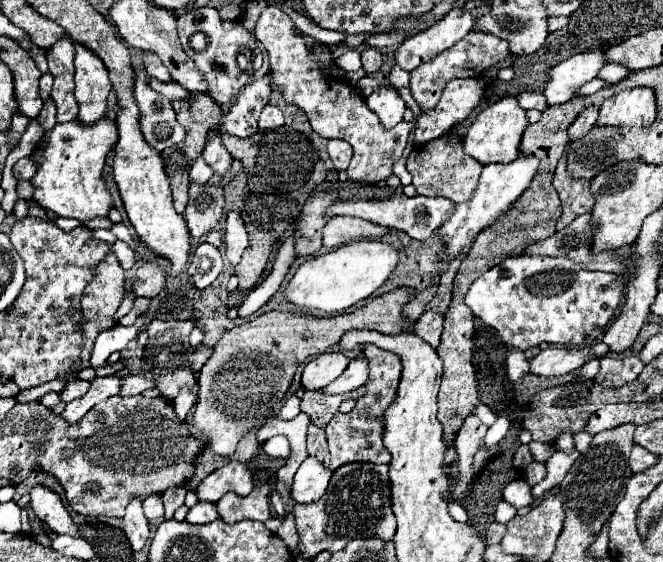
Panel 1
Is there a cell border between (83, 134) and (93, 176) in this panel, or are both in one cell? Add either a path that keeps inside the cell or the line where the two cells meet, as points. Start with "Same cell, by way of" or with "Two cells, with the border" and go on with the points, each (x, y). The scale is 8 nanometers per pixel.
Same cell, by way of (82, 158)

